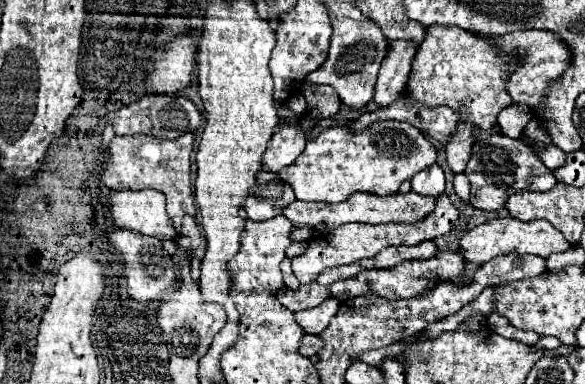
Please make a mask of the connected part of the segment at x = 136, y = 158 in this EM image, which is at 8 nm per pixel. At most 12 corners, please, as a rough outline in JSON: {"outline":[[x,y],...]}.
{"outline":[[193,133],[113,137],[101,181],[157,189],[177,235],[195,217]]}

